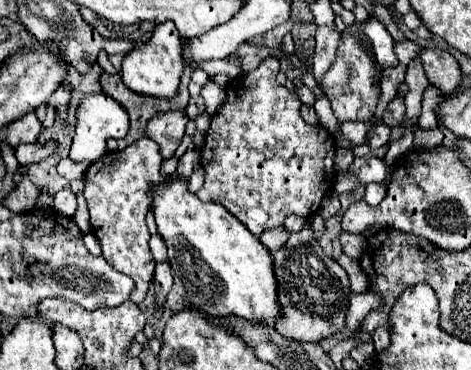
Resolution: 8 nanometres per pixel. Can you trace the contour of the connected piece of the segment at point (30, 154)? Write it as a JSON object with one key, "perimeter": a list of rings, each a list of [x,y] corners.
{"perimeter":[[[56,140],[22,144],[22,146],[16,148],[16,158],[18,158],[18,164],[24,164],[26,166],[26,164],[36,164],[36,162],[48,158],[56,150],[58,150],[58,142]]]}

